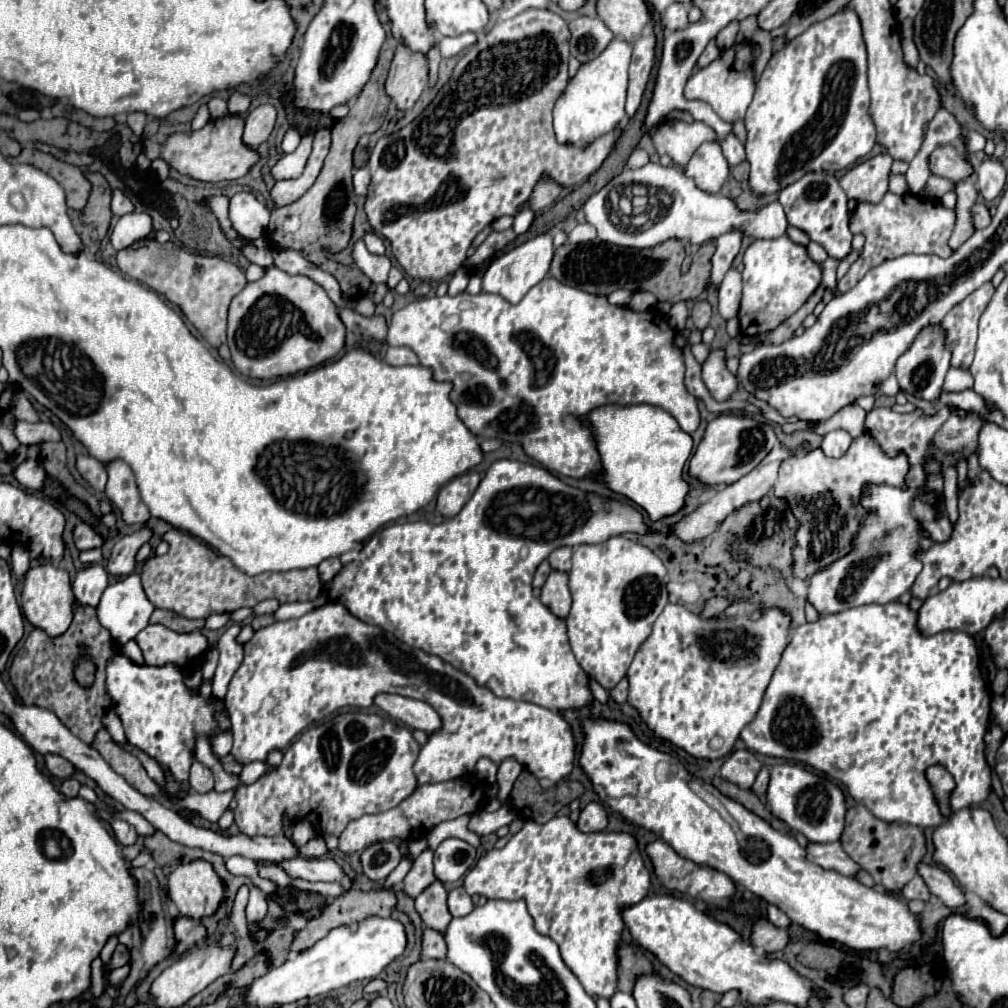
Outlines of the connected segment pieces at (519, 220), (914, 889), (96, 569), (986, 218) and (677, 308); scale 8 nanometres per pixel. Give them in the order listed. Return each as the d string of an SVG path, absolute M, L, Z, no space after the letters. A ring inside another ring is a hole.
M530 208L522 210L522 212L514 218L514 232L516 232L516 234L524 234L524 232L528 232L528 228L530 228L532 222L534 222L534 218L536 218L534 210L530 210Z
M914 876L914 878L904 886L902 896L904 896L906 900L922 900L922 902L928 902L930 892L928 892L924 880L922 880L920 876Z
M90 564L90 568L78 570L76 580L72 582L76 600L86 606L96 606L106 586L108 586L108 574L100 564Z
M978 202L978 206L974 206L974 210L970 210L970 216L972 216L972 222L974 222L974 228L984 228L990 224L990 214L988 214L988 208Z
M676 302L676 304L670 308L670 312L668 312L668 324L670 324L676 332L680 332L680 330L684 328L686 318L688 318L688 308L686 308L684 302Z

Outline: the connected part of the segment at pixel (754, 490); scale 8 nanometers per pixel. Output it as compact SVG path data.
M776 446L750 474L746 474L744 478L740 478L736 484L726 486L726 488L720 490L716 496L712 496L712 498L708 498L708 500L704 498L704 502L702 502L692 514L688 514L688 516L684 516L680 522L672 524L672 526L668 528L668 532L674 532L674 536L676 536L678 540L682 540L684 544L694 544L694 542L704 540L704 538L710 536L710 534L718 528L718 524L724 522L734 510L740 510L740 508L744 508L746 504L756 502L756 500L760 500L762 496L766 496L766 494L774 488L774 482L776 482L776 478L778 478L778 468L780 468L782 460L788 458L790 454L792 454L792 452L790 452L788 448Z

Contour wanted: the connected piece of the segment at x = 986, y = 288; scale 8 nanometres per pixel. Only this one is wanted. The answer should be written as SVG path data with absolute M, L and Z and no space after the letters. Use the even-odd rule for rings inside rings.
M992 282L982 284L970 296L966 296L960 304L956 304L946 318L942 318L940 326L946 334L946 348L952 354L950 366L968 370L974 358L974 344L978 336L978 320L986 310L990 298L994 294Z

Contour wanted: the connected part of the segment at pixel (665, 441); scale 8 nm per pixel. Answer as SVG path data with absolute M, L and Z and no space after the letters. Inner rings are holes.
M610 404L610 406L596 408L592 414L586 416L586 420L590 422L590 428L598 444L600 458L602 458L604 474L600 474L598 478L604 480L610 490L634 500L638 506L642 506L650 514L650 520L670 516L682 508L686 492L688 492L688 484L682 480L682 474L684 474L684 464L692 456L694 444L692 444L690 434L682 432L678 422L668 412L656 406L648 406L648 404L638 404L638 406Z

